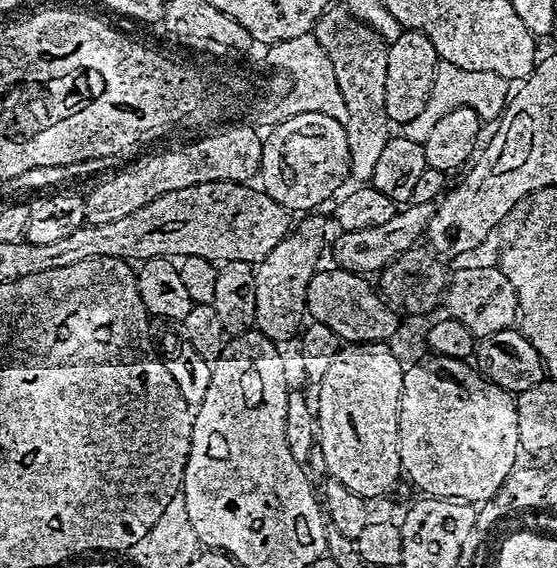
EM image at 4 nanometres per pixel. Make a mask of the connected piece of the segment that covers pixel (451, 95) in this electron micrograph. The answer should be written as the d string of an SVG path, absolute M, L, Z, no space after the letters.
M439 60L437 71L434 73L432 91L429 92L428 102L425 103L420 115L410 120L402 127L402 135L413 142L425 144L428 134L436 127L436 122L454 111L456 107L471 106L483 119L489 117L502 117L506 102L512 93L511 82L495 73L485 73L484 71L466 71L456 67L454 63Z

